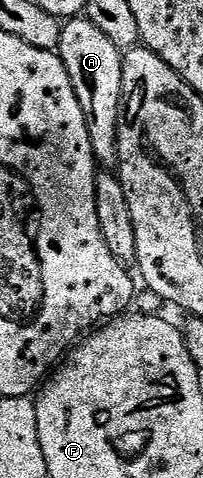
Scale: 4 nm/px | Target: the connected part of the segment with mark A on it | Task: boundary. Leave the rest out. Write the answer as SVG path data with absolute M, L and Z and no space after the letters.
M76 16L63 26L57 53L65 64L65 72L69 72L69 80L77 92L77 100L87 117L89 140L95 153L96 163L103 165L104 162L107 165L104 167L114 167L119 160L119 123L125 105L123 92L124 51L115 46L113 40L109 40L109 36L105 36L105 32L101 32L101 28L97 28L97 24L93 24L85 16Z

